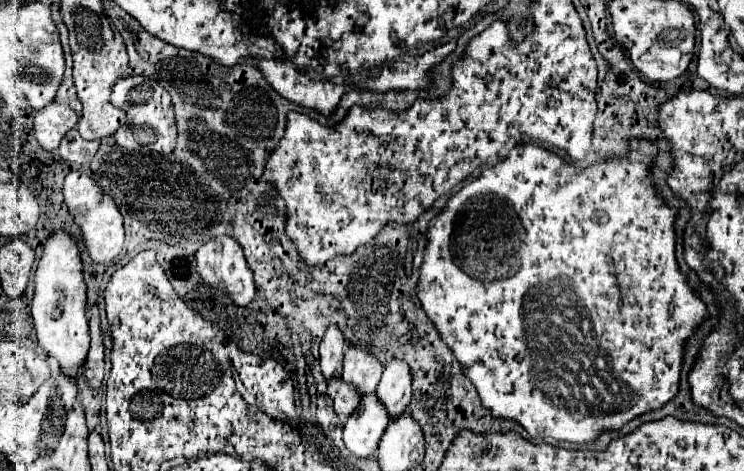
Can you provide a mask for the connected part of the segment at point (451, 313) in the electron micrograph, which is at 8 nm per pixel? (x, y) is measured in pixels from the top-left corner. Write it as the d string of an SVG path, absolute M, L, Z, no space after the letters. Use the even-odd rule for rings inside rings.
M632 138L630 154L622 158L606 158L604 162L598 162L588 168L576 168L564 162L558 154L544 150L537 144L518 143L497 165L484 168L480 176L476 176L474 180L464 184L462 190L450 196L442 212L428 224L426 230L428 244L424 248L424 260L420 266L416 296L426 316L434 322L434 328L438 330L442 342L450 346L454 358L464 368L464 374L476 386L482 406L494 418L516 420L532 438L542 436L558 442L592 444L598 440L602 432L620 430L626 422L646 412L660 410L666 402L670 402L678 394L680 370L684 362L684 346L688 338L694 334L694 330L704 320L708 320L708 308L700 298L700 294L688 286L688 278L680 272L680 266L676 262L674 222L678 210L670 208L664 202L664 198L656 194L650 176L650 168L656 162L656 156L658 156L658 148L654 142L646 138ZM518 148L524 149L516 156Z

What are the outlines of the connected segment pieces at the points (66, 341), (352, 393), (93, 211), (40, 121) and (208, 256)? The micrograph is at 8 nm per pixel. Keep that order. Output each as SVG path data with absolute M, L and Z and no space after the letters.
M54 230L44 246L36 278L36 290L32 300L32 318L38 332L40 346L58 360L60 368L68 376L76 376L76 368L86 362L90 346L88 316L86 316L86 284L82 278L82 258L76 238L66 230Z
M332 376L328 380L328 396L332 398L334 410L342 422L344 422L344 418L348 418L358 408L360 392L356 390L354 384L344 382L342 376Z
M72 170L64 180L64 202L74 218L74 222L84 232L84 240L90 252L90 258L94 262L112 262L124 244L124 226L122 226L122 214L118 212L118 206L114 200L100 190L100 186L86 174L80 174L78 170Z
M50 104L38 110L34 118L34 134L44 150L56 150L60 140L78 124L78 114L64 104Z
M218 236L208 240L206 244L200 246L196 252L196 264L198 264L198 274L214 288L226 292L234 304L238 306L248 306L256 294L256 286L252 280L252 270L248 268L248 262L244 258L242 246L232 238L232 236Z

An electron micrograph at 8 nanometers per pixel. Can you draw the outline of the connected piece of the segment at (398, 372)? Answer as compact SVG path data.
M392 360L390 364L386 364L376 394L378 398L382 398L390 416L398 416L402 414L402 410L408 408L412 400L410 384L412 384L412 376L406 362Z

